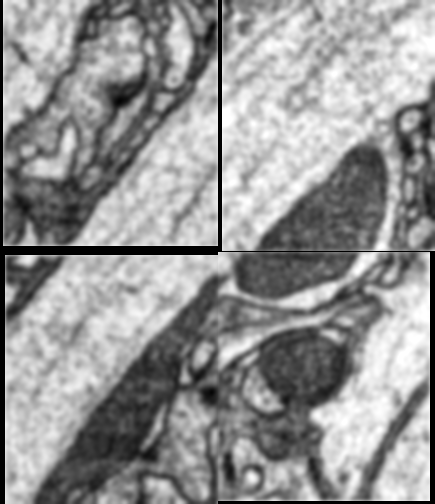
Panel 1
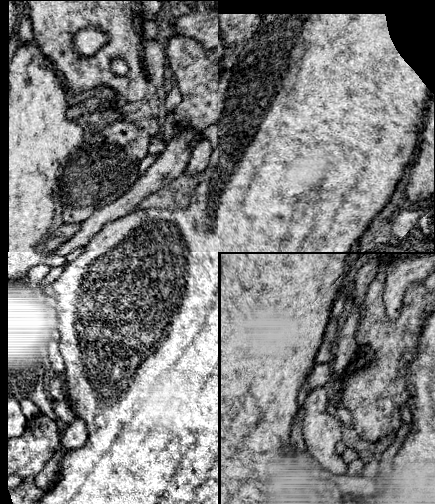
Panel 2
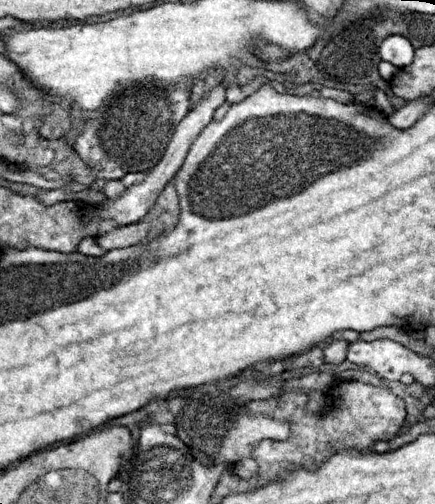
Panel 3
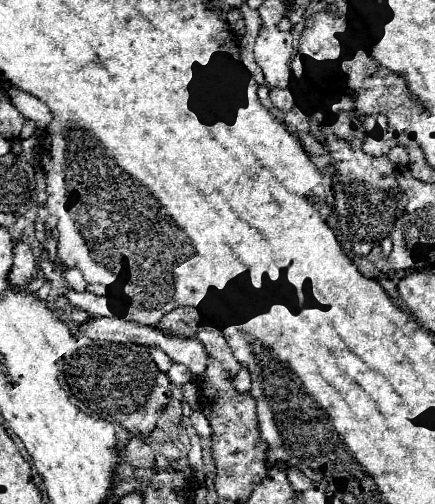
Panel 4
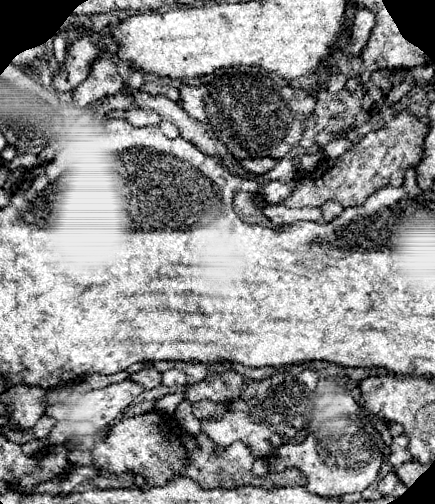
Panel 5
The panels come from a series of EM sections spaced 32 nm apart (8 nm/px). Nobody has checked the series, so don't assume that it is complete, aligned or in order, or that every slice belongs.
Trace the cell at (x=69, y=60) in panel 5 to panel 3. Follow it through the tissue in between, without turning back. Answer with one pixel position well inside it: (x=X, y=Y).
(x=173, y=41)

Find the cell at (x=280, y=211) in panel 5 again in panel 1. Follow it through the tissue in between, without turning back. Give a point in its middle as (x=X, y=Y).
(x=204, y=352)

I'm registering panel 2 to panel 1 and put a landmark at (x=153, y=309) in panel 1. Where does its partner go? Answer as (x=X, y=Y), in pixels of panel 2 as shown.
(x=247, y=200)

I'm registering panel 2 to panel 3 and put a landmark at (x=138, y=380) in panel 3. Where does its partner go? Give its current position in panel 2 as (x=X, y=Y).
(x=345, y=207)

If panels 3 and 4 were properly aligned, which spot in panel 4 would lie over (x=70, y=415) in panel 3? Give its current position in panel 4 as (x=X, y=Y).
(x=406, y=343)

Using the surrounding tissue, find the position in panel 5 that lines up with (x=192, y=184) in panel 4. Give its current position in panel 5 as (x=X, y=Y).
(x=154, y=264)

